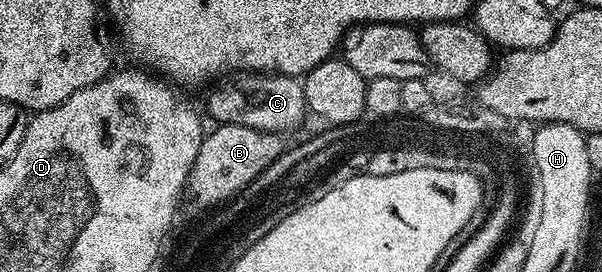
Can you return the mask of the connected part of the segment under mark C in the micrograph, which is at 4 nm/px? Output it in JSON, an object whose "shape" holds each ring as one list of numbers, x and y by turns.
{"shape":[[236,69,217,78,212,85,208,91,208,111,216,118,217,124,237,123,259,131,289,133,306,116,304,84,294,75]]}

